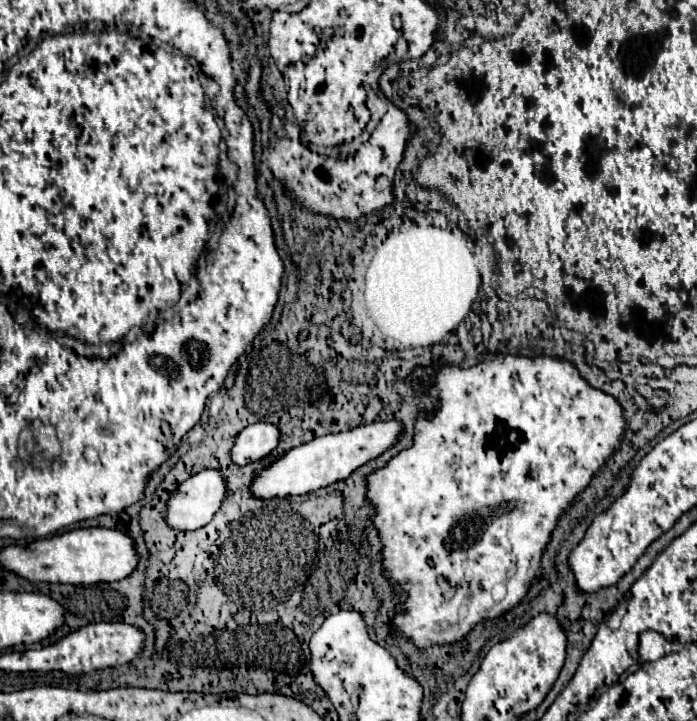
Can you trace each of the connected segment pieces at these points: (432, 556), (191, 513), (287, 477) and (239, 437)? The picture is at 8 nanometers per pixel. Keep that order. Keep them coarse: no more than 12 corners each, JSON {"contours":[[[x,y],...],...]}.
{"contours":[[[568,358],[414,366],[368,474],[392,636],[464,640],[542,576],[624,408]],[[202,470],[166,500],[174,530],[208,524],[224,500],[218,470]],[[396,420],[326,434],[258,470],[254,498],[348,478],[398,440]],[[268,422],[236,434],[230,456],[244,466],[266,458],[278,444]]]}

